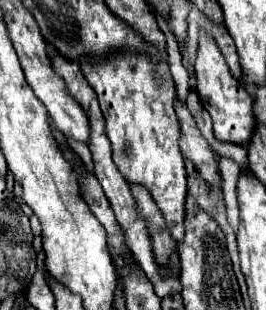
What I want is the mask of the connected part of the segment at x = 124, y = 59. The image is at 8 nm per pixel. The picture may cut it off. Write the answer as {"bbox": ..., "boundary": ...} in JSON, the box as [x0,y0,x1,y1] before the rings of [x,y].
{"bbox":[80,54,186,244],"boundary":[[[114,54],[106,62],[98,62],[94,66],[88,66],[86,62],[80,64],[88,84],[94,88],[98,94],[98,102],[102,108],[102,114],[106,118],[106,134],[112,144],[112,160],[116,162],[120,174],[130,186],[144,186],[154,202],[158,204],[166,228],[176,244],[184,240],[184,204],[186,204],[186,172],[184,172],[184,158],[180,152],[180,120],[174,112],[174,82],[168,72],[168,64],[160,64],[156,70],[150,64],[146,56],[136,56],[136,54]]]}

